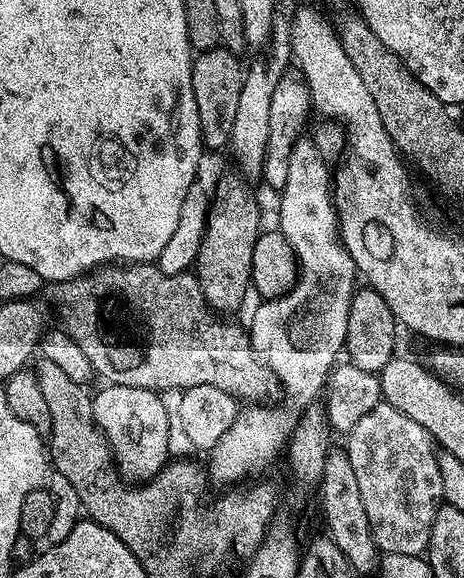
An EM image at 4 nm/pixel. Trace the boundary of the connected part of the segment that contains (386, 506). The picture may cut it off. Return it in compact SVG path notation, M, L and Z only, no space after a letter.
M382 403L363 415L345 435L344 441L343 455L350 467L355 497L373 546L383 555L420 556L428 548L430 525L441 499L441 476L432 437L414 420Z

